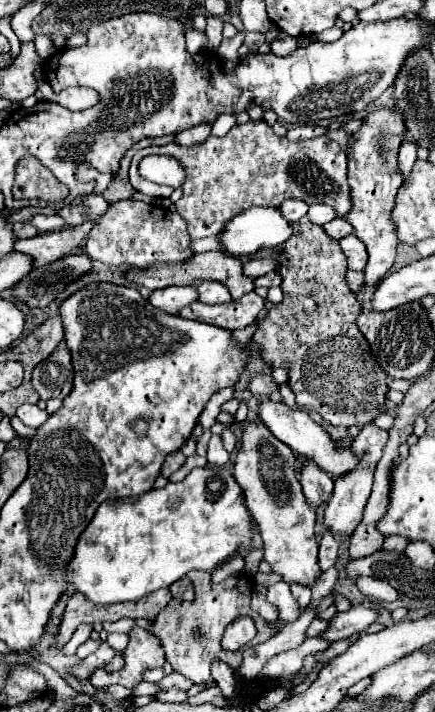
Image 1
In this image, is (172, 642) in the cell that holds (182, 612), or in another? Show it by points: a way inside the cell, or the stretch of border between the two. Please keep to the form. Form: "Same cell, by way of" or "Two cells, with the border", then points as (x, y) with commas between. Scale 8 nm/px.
Same cell, by way of (173, 623)

